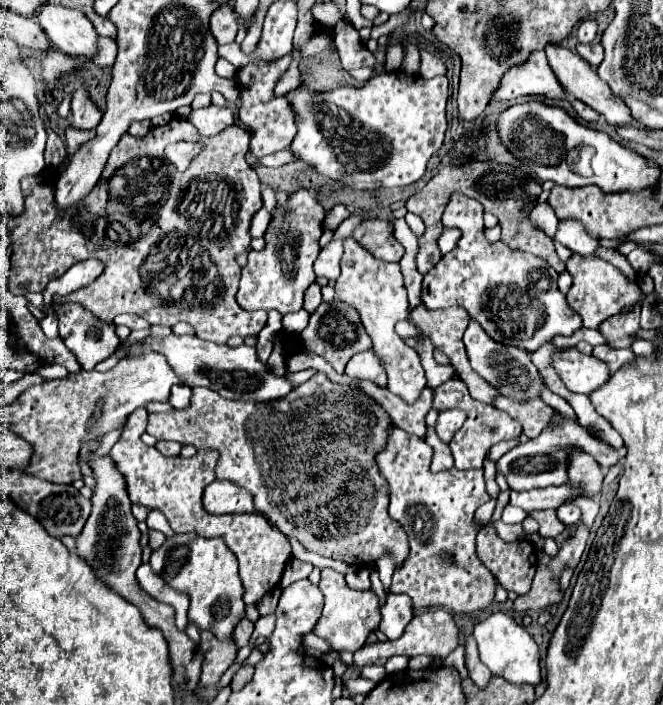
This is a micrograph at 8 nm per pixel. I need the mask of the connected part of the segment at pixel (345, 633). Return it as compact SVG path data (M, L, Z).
M322 569L320 579L320 591L324 595L324 609L314 625L314 633L330 643L334 651L356 651L360 645L366 643L370 631L377 629L380 621L380 607L378 597L372 589L368 591L356 591L346 585L346 579L342 573L336 573L334 569Z

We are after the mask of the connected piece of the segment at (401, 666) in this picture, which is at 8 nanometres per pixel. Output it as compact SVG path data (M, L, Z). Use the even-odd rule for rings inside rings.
M405 656L398 658L389 658L384 667L388 674L397 673L398 671L405 671L408 667L409 659Z

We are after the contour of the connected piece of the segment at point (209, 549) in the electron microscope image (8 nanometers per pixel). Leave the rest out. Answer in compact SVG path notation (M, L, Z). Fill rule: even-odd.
M192 533L168 537L160 549L152 551L150 567L172 589L184 591L190 597L190 621L198 629L214 633L216 639L232 635L236 623L244 617L242 581L238 577L236 555L222 539L204 539Z

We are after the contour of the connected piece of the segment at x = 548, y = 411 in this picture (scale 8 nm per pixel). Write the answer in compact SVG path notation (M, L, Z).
M502 395L500 397L496 397L494 399L494 403L492 403L496 409L500 409L500 411L504 411L504 413L508 413L510 417L514 417L516 421L520 421L520 425L522 425L522 433L526 435L526 437L536 437L540 431L544 431L544 429L550 429L550 427L554 427L556 423L560 425L564 419L562 419L562 415L554 409L554 407L550 407L550 405L546 405L542 399L534 399L534 401L528 401L528 403L514 403L512 399L504 399Z

